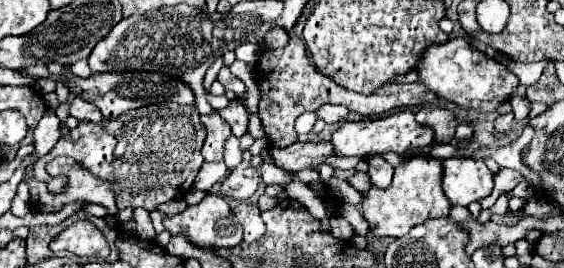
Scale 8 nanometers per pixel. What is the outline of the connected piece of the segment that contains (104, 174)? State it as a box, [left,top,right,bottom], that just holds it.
[35,102,205,212]

